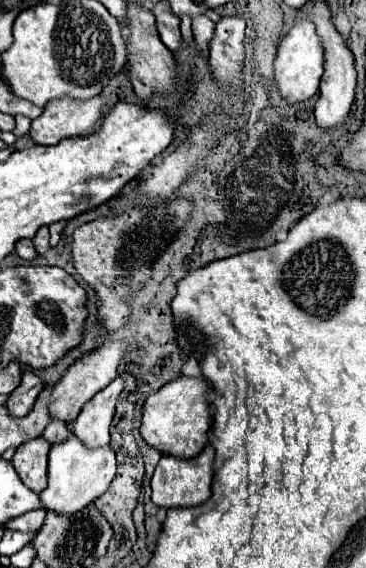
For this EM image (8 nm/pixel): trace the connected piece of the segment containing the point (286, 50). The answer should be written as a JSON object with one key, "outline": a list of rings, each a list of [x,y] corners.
{"outline":[[[298,17],[294,27],[282,37],[278,45],[278,57],[274,61],[274,75],[278,83],[280,95],[288,103],[298,103],[314,97],[318,93],[318,85],[324,73],[324,47],[322,41],[318,39],[316,27],[310,19]]]}

